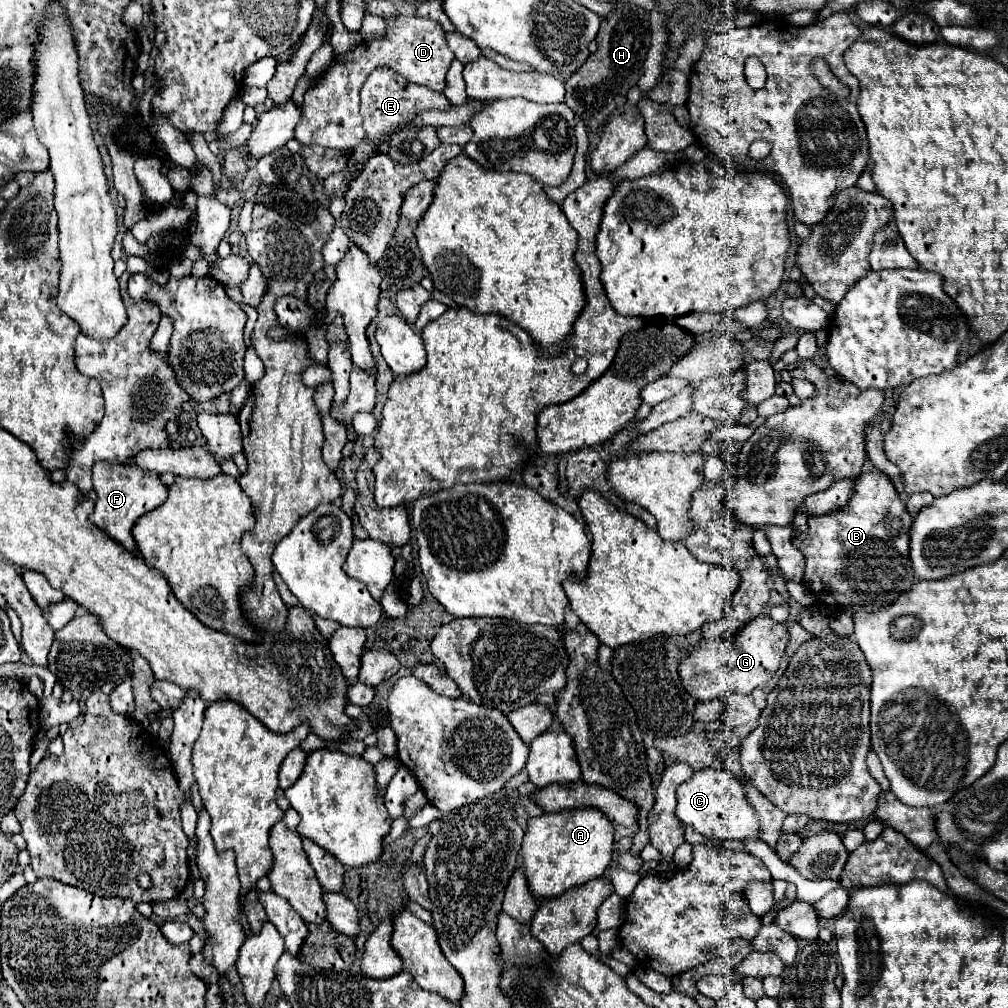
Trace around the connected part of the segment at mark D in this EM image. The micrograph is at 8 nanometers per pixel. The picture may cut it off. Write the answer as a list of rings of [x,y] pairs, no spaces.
[[[390,17],[386,19],[388,35],[380,41],[370,41],[358,45],[354,51],[338,53],[330,67],[316,79],[316,85],[306,91],[304,97],[304,117],[296,127],[296,139],[302,145],[322,145],[342,151],[352,151],[364,139],[362,117],[360,117],[360,89],[378,65],[388,65],[394,71],[400,71],[410,81],[418,85],[432,87],[442,91],[446,85],[446,71],[454,59],[454,53],[448,49],[444,31],[440,23],[424,17]]]

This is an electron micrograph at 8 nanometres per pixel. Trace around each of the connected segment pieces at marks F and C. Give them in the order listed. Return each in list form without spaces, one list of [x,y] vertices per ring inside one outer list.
[[[98,461],[92,469],[92,481],[94,481],[94,493],[96,493],[96,509],[90,515],[90,521],[104,531],[108,537],[112,537],[118,545],[122,545],[128,553],[136,553],[136,543],[132,537],[134,523],[154,507],[162,505],[166,501],[166,485],[160,483],[158,475],[152,475],[148,471],[128,467],[128,465],[114,465],[108,461]]]
[[[706,767],[702,771],[696,771],[692,779],[678,787],[676,797],[678,797],[676,815],[680,817],[680,821],[694,827],[694,831],[698,831],[704,837],[720,837],[726,841],[760,835],[758,817],[754,809],[748,805],[740,781],[720,767]]]

